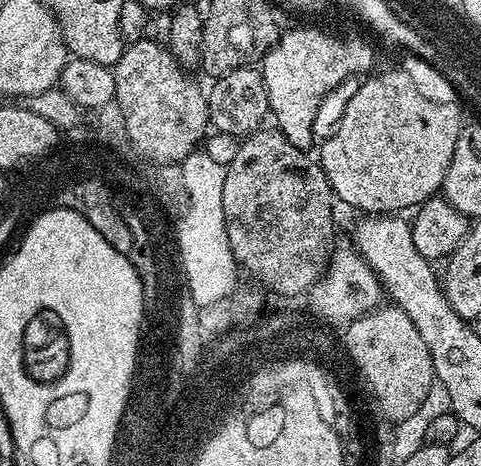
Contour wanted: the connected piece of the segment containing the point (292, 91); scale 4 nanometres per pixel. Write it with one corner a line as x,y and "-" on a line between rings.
291,29
282,34
275,46
270,49
261,62
265,87
269,95
270,116
275,117
274,124
284,133
285,138
301,150
310,150
311,136
315,133
315,116
323,105
323,100
346,79
350,73
366,74
372,68
371,60
375,49
363,37
338,37
335,33
326,33
323,29

